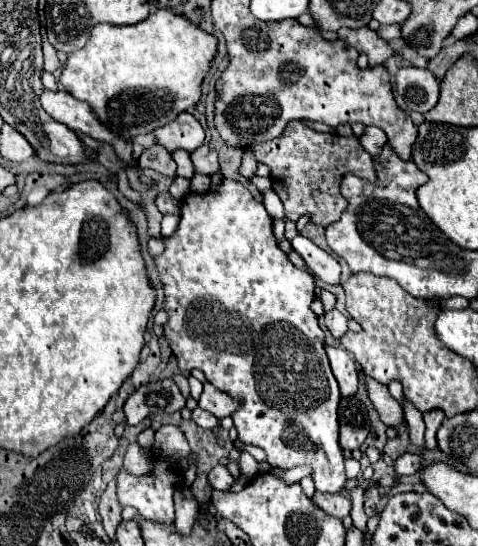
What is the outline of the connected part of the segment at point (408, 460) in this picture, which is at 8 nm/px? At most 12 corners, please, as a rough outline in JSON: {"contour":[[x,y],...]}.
{"contour":[[403,454],[395,460],[399,476],[413,476],[423,460],[417,454]]}

